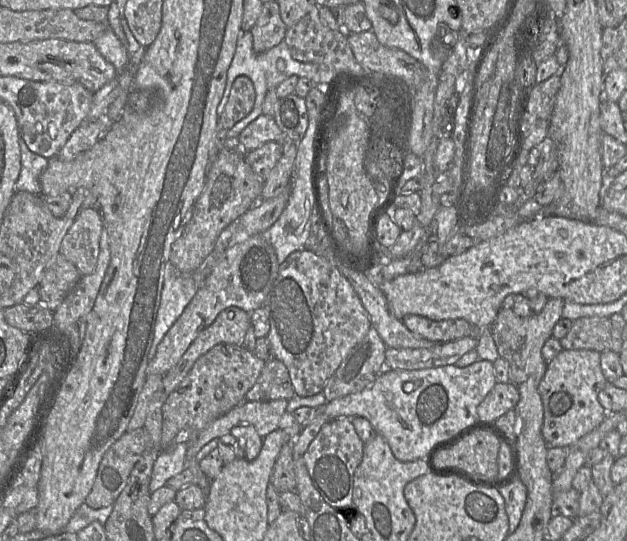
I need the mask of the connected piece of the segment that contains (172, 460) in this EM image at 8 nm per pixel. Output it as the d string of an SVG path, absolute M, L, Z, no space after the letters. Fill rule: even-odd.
M188 443L174 444L164 449L157 457L151 474L149 491L151 494L166 485L167 481L181 473L186 467Z

